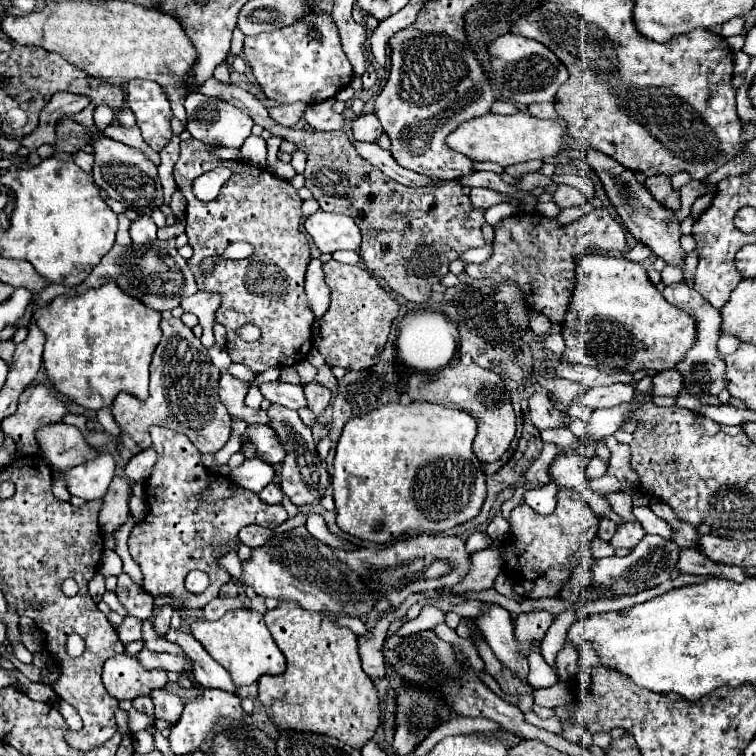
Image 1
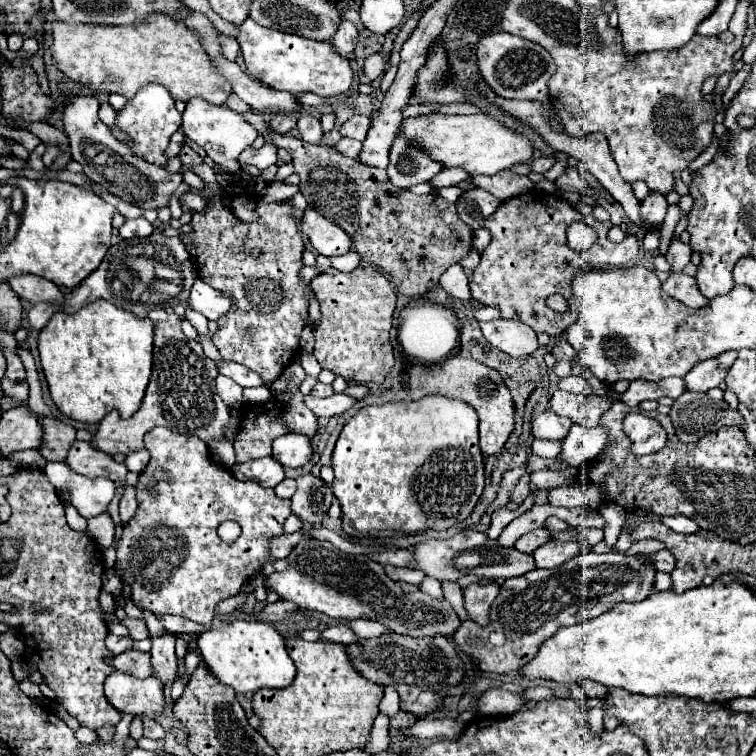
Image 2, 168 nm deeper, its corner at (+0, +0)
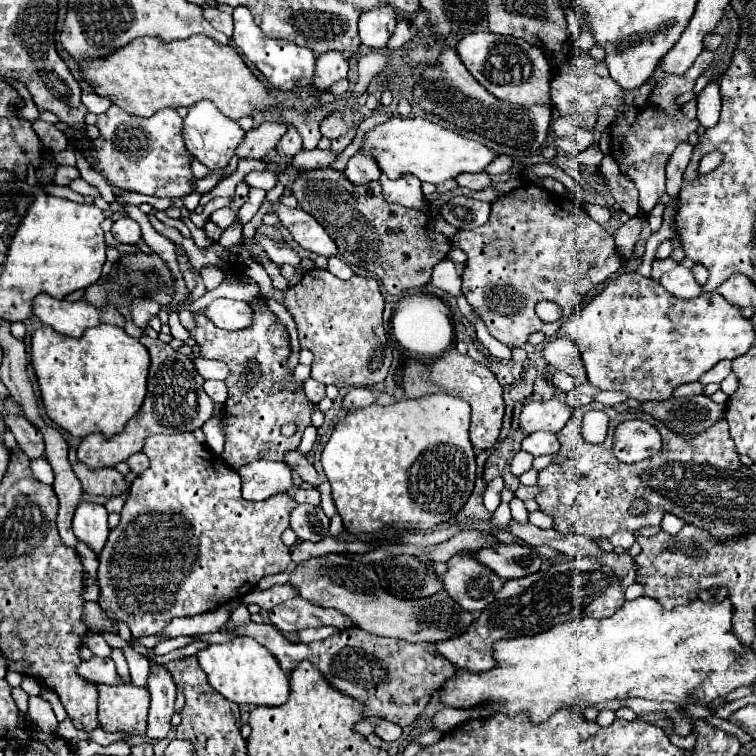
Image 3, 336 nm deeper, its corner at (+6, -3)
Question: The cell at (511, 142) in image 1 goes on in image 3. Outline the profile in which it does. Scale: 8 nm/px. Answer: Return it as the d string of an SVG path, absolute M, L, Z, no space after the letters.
M390 118L384 124L374 126L366 132L360 152L374 156L380 172L392 180L410 174L422 182L432 184L452 180L462 172L482 172L496 158L496 154L480 142L464 138L424 118Z

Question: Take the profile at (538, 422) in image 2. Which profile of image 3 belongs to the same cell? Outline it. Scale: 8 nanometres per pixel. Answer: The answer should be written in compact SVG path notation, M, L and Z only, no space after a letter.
M534 432L522 440L522 450L532 456L556 454L560 450L560 442L552 432Z

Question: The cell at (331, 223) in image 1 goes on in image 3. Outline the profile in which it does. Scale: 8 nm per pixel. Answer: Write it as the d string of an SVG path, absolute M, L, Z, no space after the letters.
M274 204L268 212L276 214L282 226L292 234L292 238L304 248L320 256L334 256L336 244L326 234L326 230L304 210L300 208L286 208L284 204Z

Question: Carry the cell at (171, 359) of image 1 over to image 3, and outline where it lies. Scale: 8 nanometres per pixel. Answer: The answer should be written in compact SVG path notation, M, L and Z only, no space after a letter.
M146 332L142 334L140 342L150 352L150 376L148 376L148 394L140 408L140 412L126 424L124 432L116 438L106 440L102 434L90 434L78 446L78 460L88 468L114 468L118 462L126 462L132 454L142 452L144 440L152 434L178 434L178 432L192 432L202 428L202 424L212 416L214 402L204 392L204 380L196 372L192 360L184 354L176 354L170 344L164 344L158 338L150 338Z

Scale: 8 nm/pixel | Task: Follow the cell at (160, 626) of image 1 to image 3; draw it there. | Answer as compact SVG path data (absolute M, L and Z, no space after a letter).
M154 664L148 676L148 690L152 696L150 714L148 714L148 740L162 740L170 732L170 718L174 714L174 700L176 700L176 686L172 676L160 666Z

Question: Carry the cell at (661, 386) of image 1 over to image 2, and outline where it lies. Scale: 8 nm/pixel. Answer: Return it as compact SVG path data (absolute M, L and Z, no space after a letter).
M724 351L724 355L718 355L716 359L704 359L704 363L692 367L692 371L688 371L688 375L684 377L686 391L706 393L712 387L718 387L724 381L726 371L732 367L734 359L736 351Z

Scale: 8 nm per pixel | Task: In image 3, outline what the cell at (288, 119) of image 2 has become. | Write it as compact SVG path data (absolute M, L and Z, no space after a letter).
M264 122L264 124L260 124L258 128L246 132L244 140L236 148L236 156L240 160L242 158L262 160L270 150L274 150L274 146L286 134L286 130L288 130L286 124L276 124L276 122Z

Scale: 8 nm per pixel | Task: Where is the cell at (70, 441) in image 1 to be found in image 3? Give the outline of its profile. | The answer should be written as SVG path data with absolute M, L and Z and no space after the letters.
M82 462L72 466L78 480L82 482L84 492L94 496L120 496L124 490L130 490L130 484L124 480L124 474L120 474L114 468L102 468L102 470L90 470Z

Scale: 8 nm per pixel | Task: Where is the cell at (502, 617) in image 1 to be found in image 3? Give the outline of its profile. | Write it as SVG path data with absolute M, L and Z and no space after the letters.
M470 550L454 554L446 564L448 570L442 576L444 588L448 596L468 612L484 610L504 586L504 580L490 568L482 566Z

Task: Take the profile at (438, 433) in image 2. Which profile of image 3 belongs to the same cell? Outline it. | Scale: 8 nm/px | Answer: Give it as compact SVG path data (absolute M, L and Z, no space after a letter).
M430 394L416 400L400 400L390 406L370 404L348 412L336 426L322 450L324 474L332 486L332 500L342 516L344 528L352 534L380 532L384 528L404 528L428 532L442 522L450 522L474 488L474 448L468 438L470 406L450 394Z

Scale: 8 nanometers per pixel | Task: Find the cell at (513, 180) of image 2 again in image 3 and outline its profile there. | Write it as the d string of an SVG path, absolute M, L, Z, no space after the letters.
M482 172L482 174L462 174L462 176L456 178L456 184L466 186L470 190L484 190L492 184L492 180L486 172Z

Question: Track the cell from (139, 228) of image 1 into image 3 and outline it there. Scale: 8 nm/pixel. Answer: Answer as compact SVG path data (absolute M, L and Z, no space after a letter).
M120 218L120 220L116 220L114 224L112 224L112 236L116 238L116 240L120 240L120 242L124 242L124 244L136 244L138 240L140 240L140 236L142 236L142 232L140 232L140 226L132 220L132 218Z

